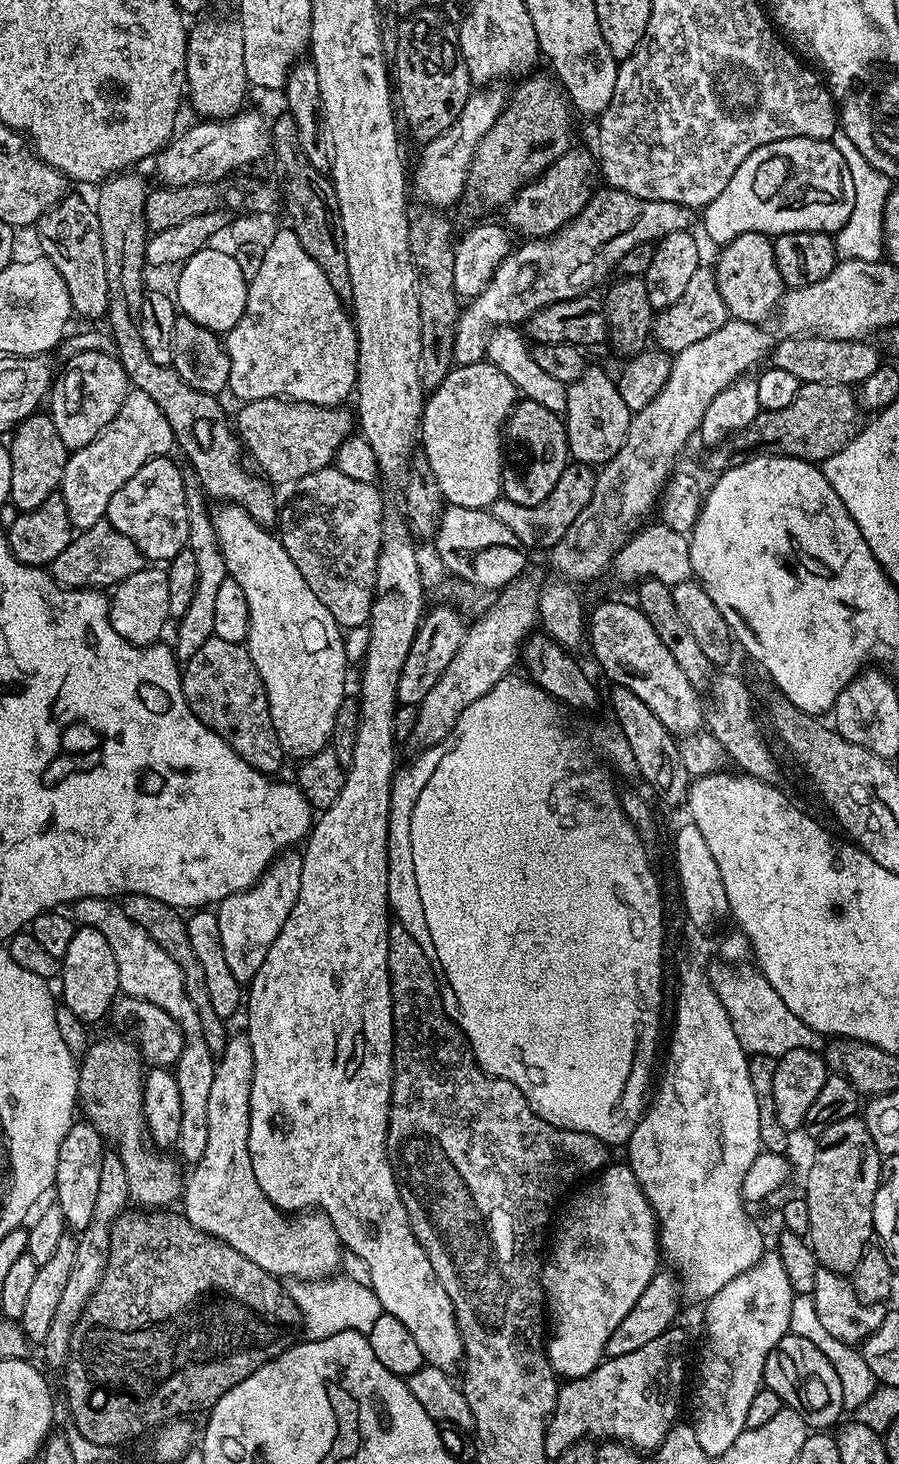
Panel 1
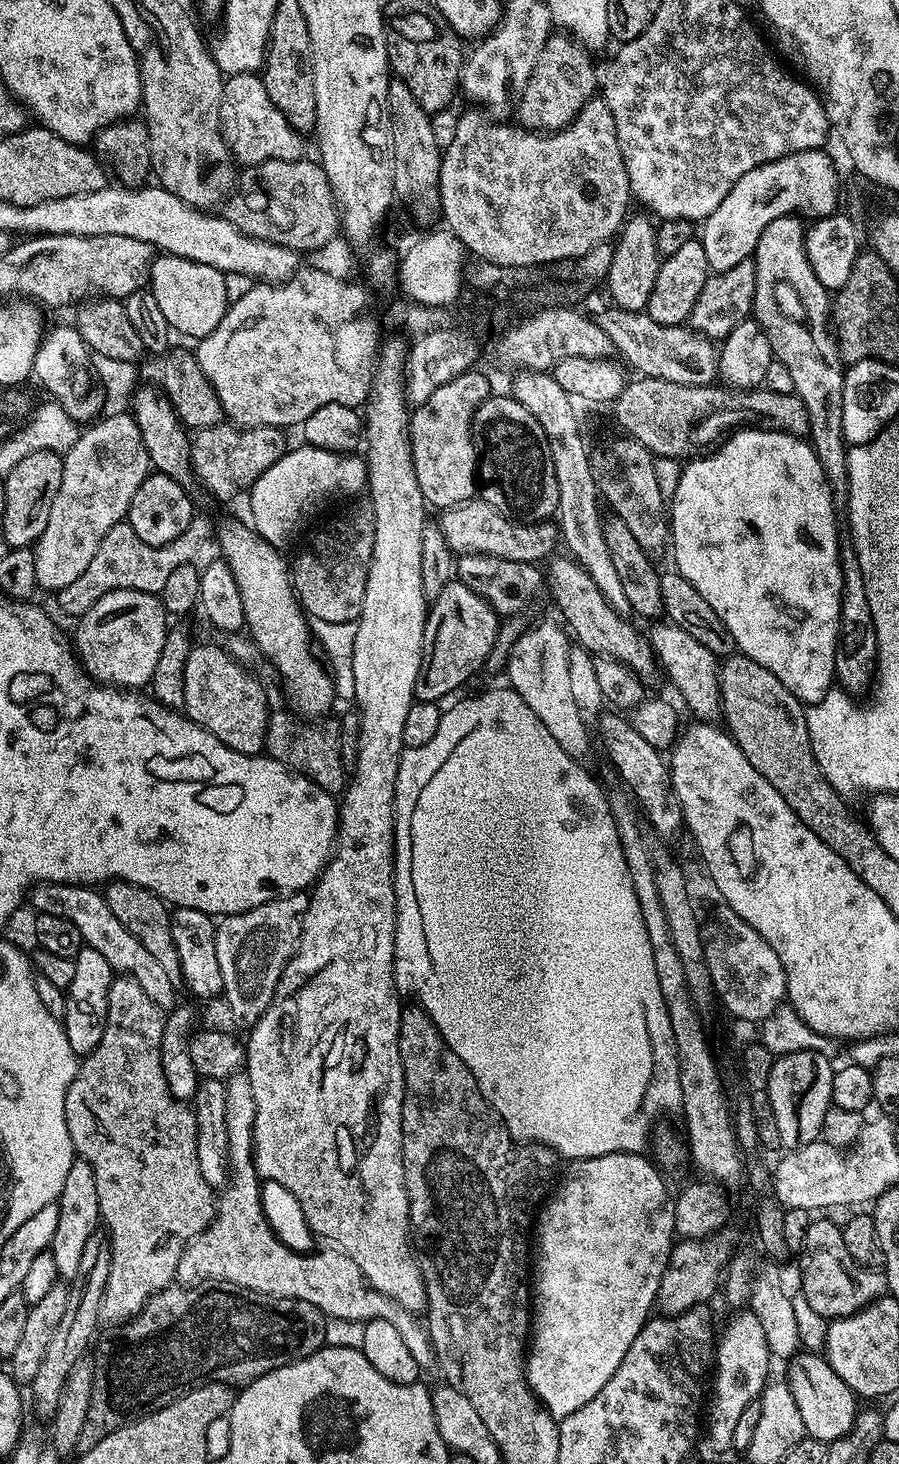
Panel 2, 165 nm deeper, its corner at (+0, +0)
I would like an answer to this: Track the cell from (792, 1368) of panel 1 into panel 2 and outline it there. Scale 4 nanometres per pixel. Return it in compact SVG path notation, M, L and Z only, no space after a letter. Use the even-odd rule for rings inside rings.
M804 1350L789 1359L786 1366L786 1383L794 1394L794 1402L798 1402L798 1414L802 1414L805 1433L813 1440L825 1442L840 1439L848 1433L858 1411L858 1397L850 1391L846 1382L842 1382L842 1378L838 1378L838 1374L834 1374L823 1355ZM819 1396L820 1404L812 1404L812 1400Z

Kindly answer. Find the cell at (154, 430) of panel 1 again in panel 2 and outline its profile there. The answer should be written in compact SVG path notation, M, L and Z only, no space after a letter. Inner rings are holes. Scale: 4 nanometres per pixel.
M128 414L97 419L79 433L77 441L63 457L62 486L58 486L54 506L50 506L46 530L34 545L36 583L49 594L70 586L70 582L90 566L90 558L94 558L102 538L127 517L138 486L150 475L142 434Z

